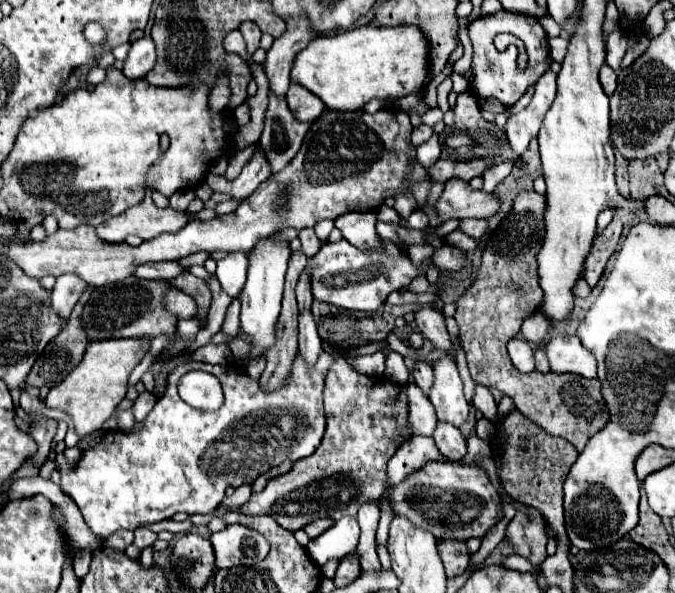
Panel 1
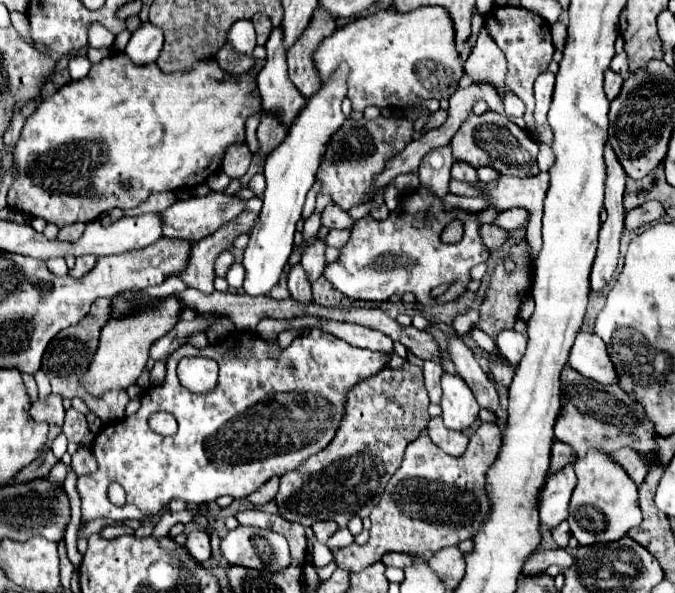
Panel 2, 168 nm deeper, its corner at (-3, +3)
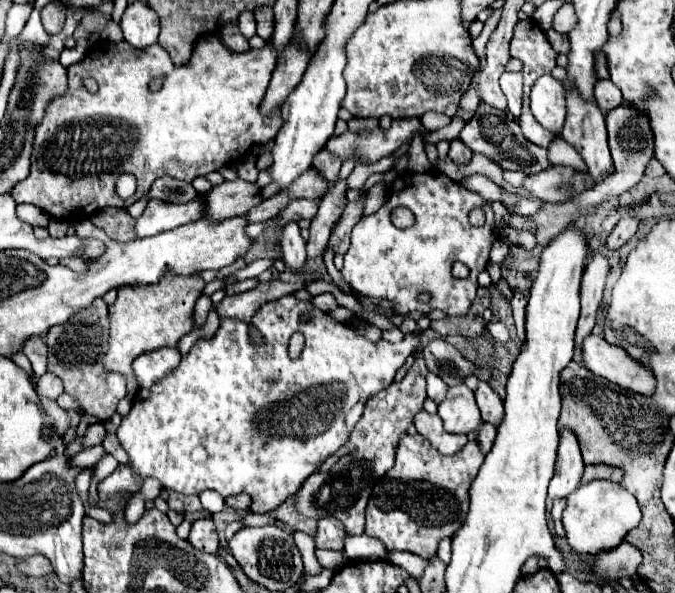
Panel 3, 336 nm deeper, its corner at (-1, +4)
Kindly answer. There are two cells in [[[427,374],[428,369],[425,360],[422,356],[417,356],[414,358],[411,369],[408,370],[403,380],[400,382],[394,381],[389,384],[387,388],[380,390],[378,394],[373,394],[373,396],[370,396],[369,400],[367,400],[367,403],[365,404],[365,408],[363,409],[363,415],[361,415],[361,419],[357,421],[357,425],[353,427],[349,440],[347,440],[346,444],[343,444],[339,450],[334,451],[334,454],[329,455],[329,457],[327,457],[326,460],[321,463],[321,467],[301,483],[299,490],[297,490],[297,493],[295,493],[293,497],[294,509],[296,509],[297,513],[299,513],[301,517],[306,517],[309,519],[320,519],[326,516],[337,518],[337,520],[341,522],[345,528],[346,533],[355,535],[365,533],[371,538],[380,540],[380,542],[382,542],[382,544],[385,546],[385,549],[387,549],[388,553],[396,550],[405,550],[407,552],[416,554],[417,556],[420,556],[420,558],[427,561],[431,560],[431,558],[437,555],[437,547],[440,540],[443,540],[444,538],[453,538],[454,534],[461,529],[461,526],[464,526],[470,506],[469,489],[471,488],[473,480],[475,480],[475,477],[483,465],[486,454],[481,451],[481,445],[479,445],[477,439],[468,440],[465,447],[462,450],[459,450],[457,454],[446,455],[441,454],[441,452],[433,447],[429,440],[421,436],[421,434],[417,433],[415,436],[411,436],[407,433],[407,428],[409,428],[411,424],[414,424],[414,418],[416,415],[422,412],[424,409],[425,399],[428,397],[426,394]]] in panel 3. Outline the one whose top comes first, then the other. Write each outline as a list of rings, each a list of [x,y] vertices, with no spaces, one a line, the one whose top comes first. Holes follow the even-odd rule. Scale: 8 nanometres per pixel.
[[[422,356],[414,358],[411,369],[400,382],[394,381],[378,394],[370,396],[361,419],[353,427],[349,440],[321,463],[321,467],[301,483],[293,497],[294,509],[301,517],[337,518],[346,533],[364,533],[365,513],[377,482],[394,466],[397,445],[414,418],[423,411],[426,394],[427,364]]]
[[[417,433],[415,436],[405,434],[397,445],[394,466],[372,492],[369,498],[365,519],[364,533],[371,538],[380,540],[388,553],[407,551],[427,561],[437,555],[440,540],[453,538],[454,534],[464,526],[470,506],[469,489],[483,465],[486,454],[481,451],[481,445],[476,440],[468,440],[467,444],[457,454],[441,454],[433,445]]]

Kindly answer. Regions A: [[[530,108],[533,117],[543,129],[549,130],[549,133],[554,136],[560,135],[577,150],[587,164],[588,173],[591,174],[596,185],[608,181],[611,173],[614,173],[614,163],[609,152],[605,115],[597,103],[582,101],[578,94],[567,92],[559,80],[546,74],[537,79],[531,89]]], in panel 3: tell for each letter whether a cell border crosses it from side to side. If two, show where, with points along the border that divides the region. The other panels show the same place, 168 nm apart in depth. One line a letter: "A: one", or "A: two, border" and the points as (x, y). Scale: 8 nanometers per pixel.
A: two, border (567, 92), (565, 94), (565, 119), (560, 134)

